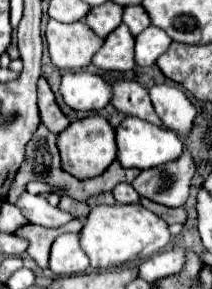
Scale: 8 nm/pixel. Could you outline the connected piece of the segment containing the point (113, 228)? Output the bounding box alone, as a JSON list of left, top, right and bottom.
[81,204,171,270]

